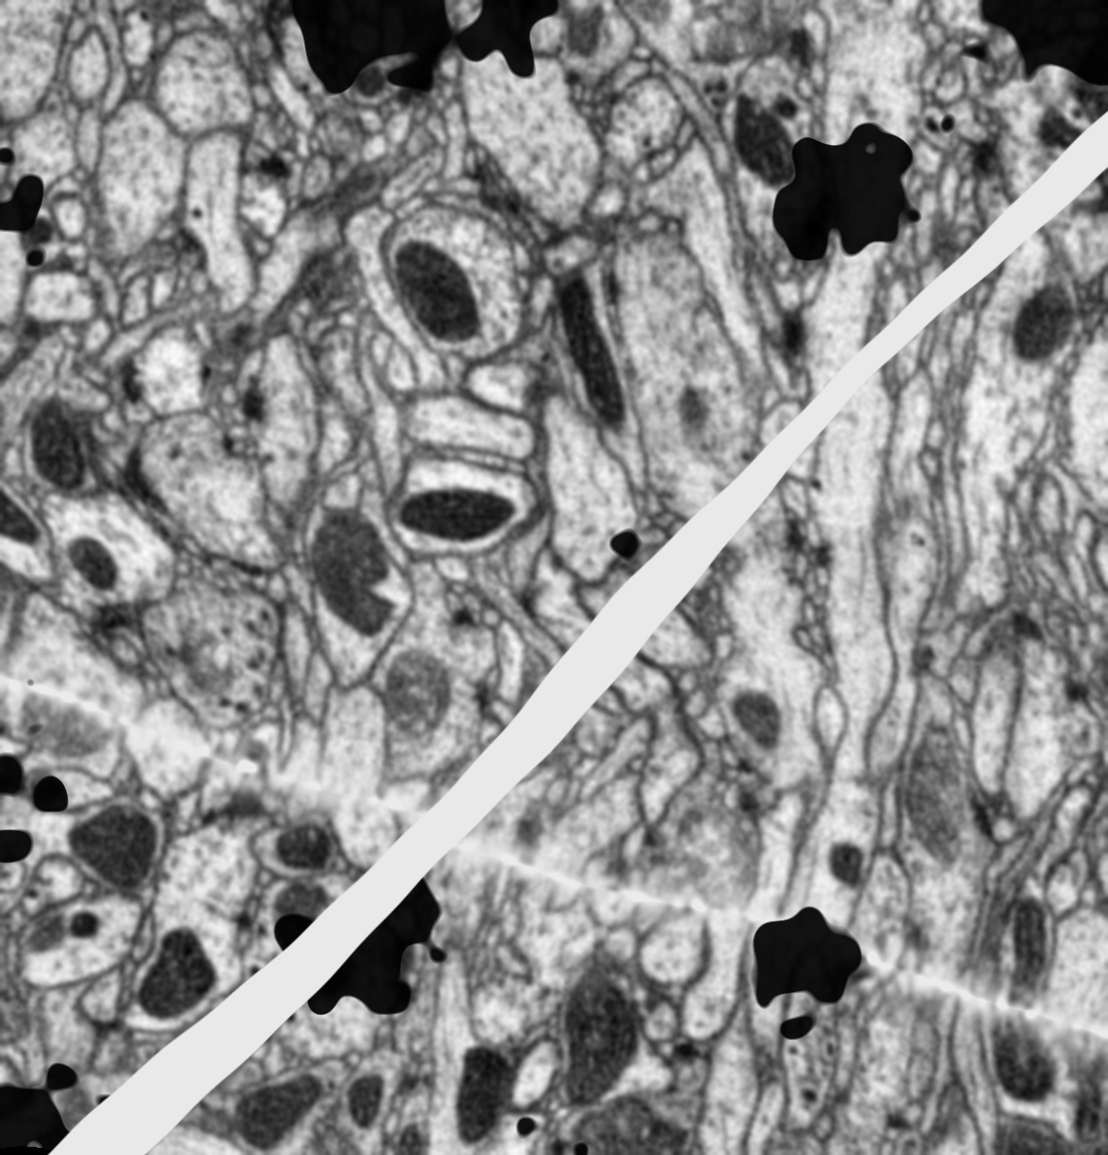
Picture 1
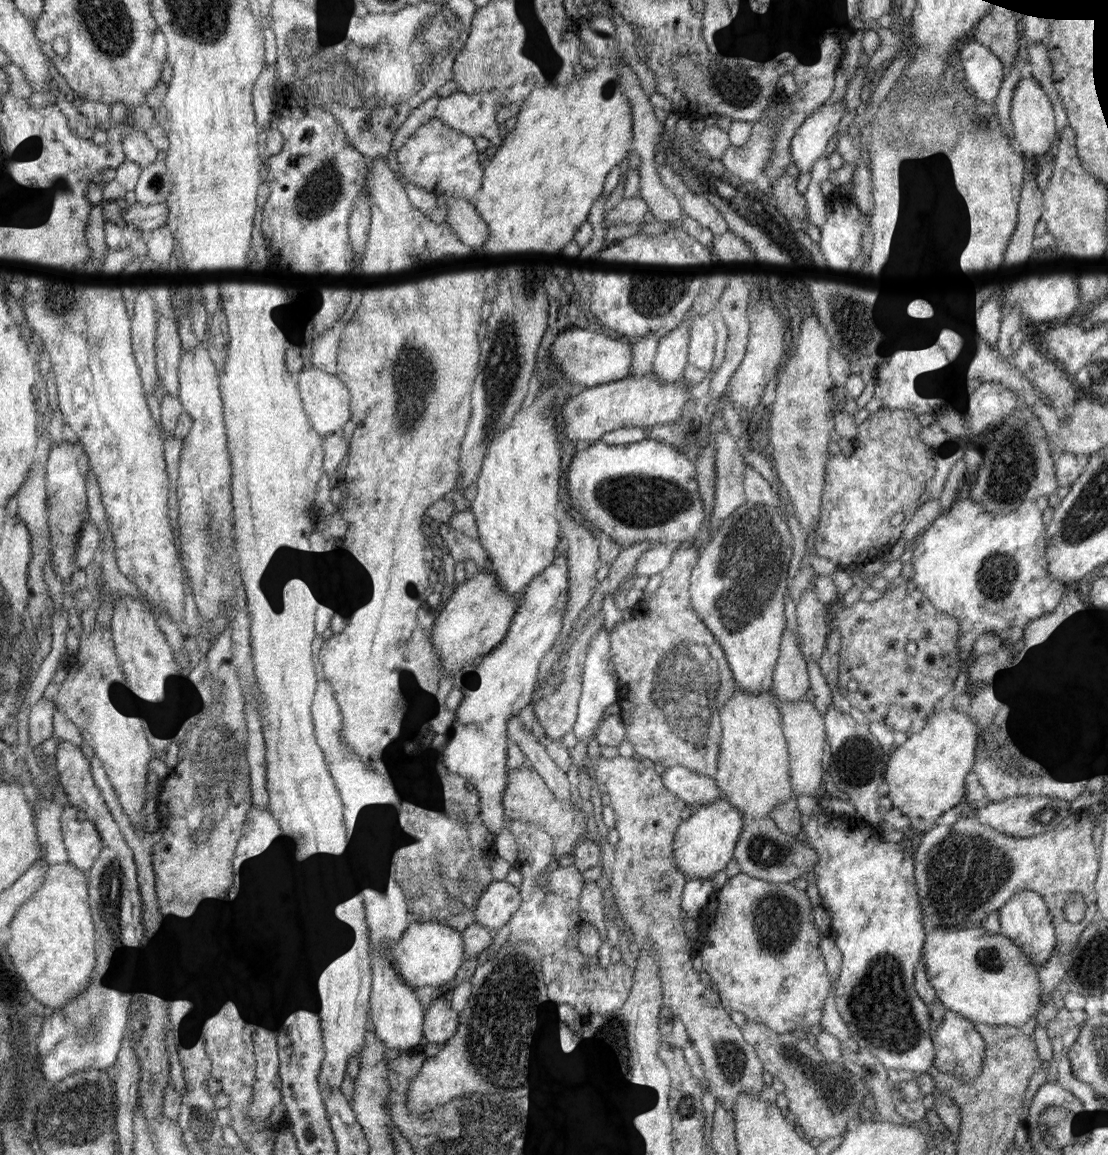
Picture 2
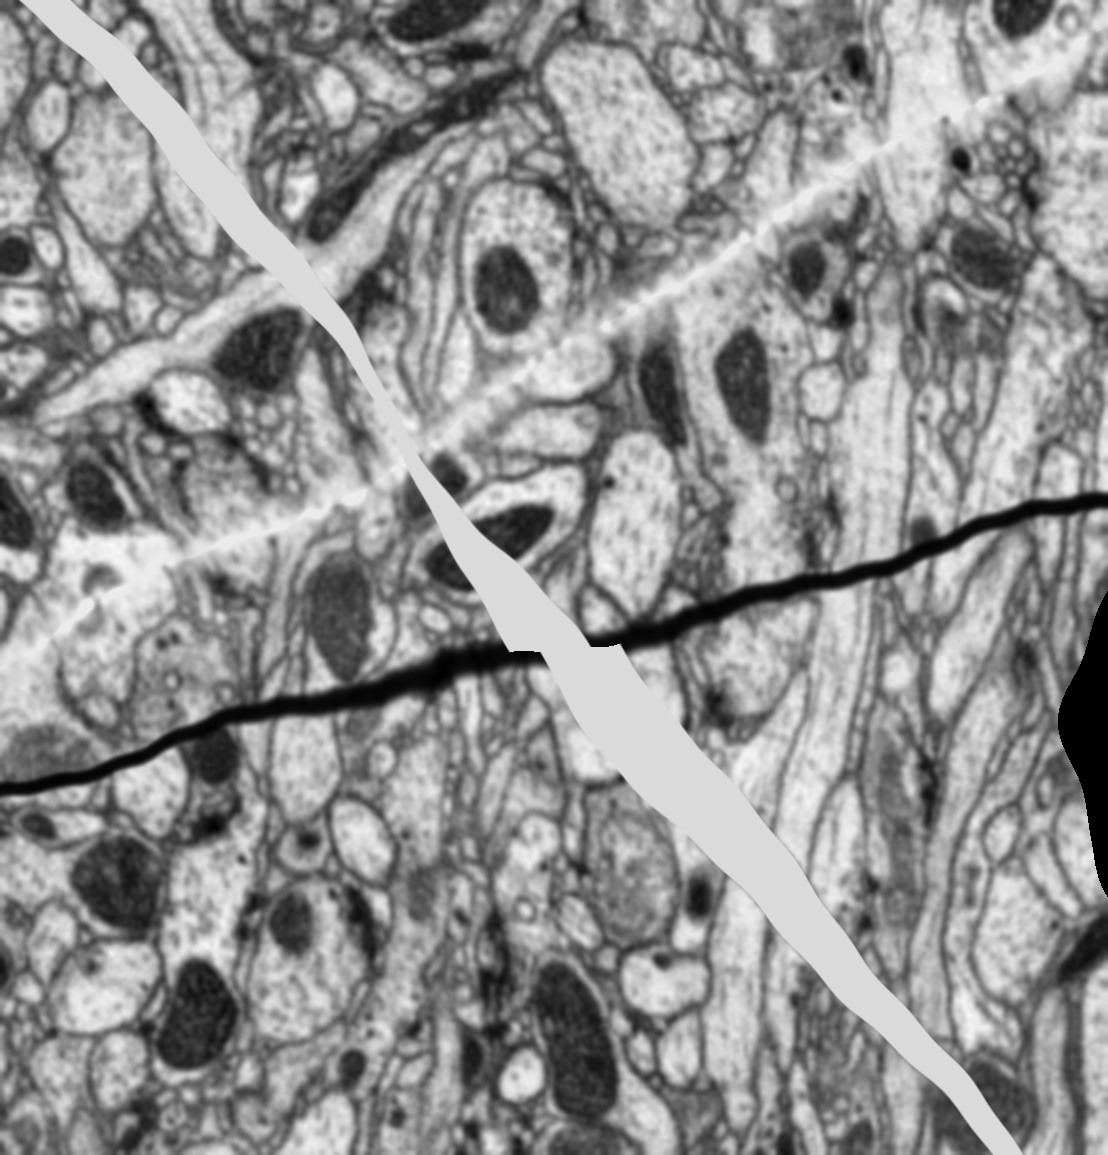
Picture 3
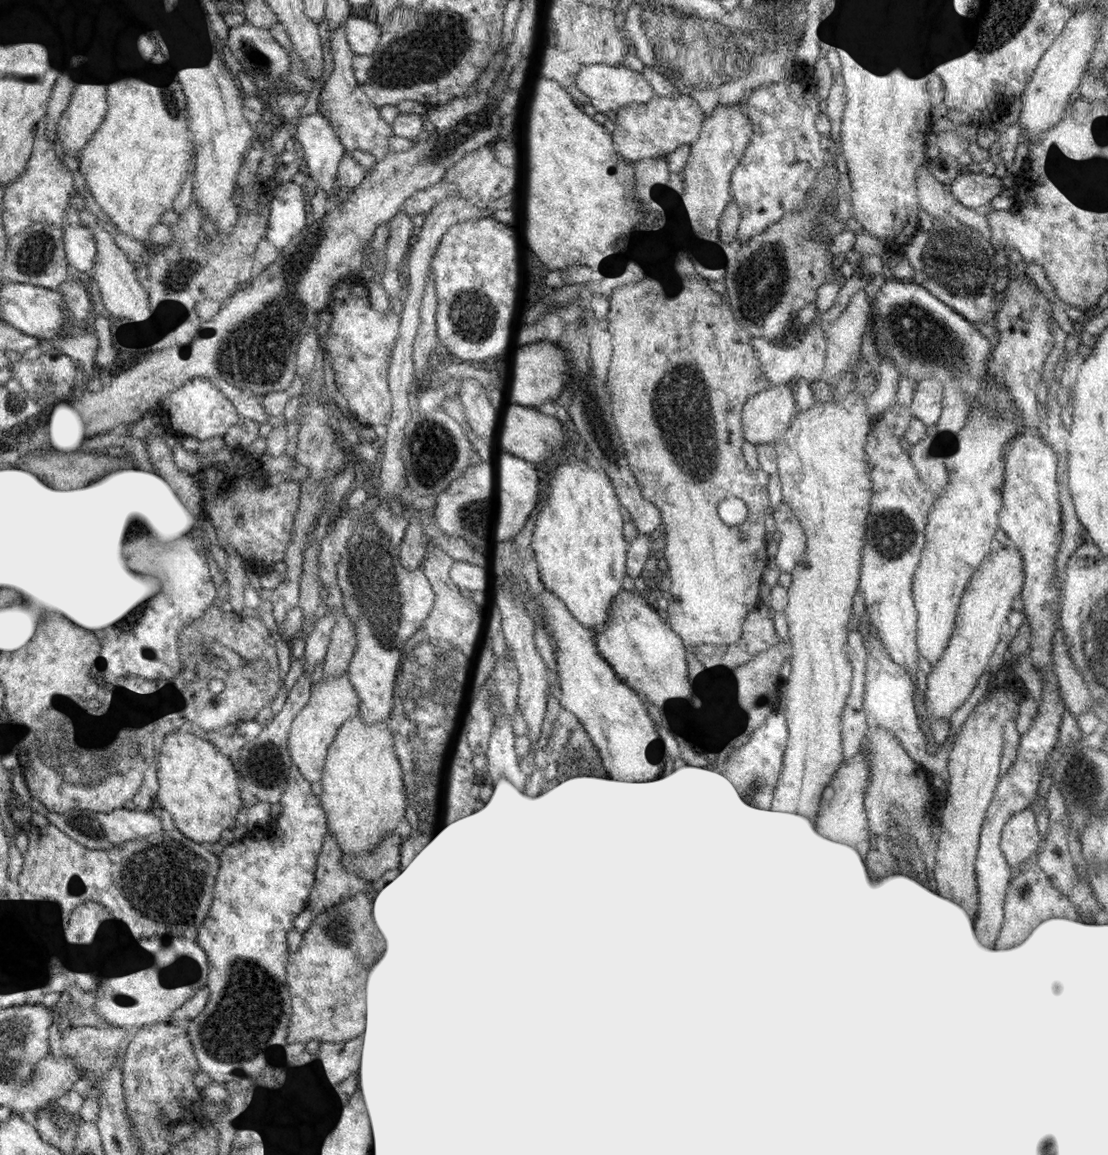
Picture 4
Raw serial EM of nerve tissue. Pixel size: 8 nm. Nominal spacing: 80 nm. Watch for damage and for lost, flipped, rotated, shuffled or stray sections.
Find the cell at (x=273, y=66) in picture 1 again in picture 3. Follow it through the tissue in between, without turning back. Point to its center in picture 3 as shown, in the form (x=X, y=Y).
(x=338, y=100)

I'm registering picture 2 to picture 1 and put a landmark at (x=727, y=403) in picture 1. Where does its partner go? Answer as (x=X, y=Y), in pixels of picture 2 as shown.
(x=376, y=367)

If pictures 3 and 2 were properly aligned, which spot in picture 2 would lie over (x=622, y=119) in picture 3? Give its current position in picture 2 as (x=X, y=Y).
(x=545, y=169)

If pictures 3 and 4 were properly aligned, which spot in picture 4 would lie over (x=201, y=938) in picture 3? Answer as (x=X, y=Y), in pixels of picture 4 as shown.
(x=245, y=937)

